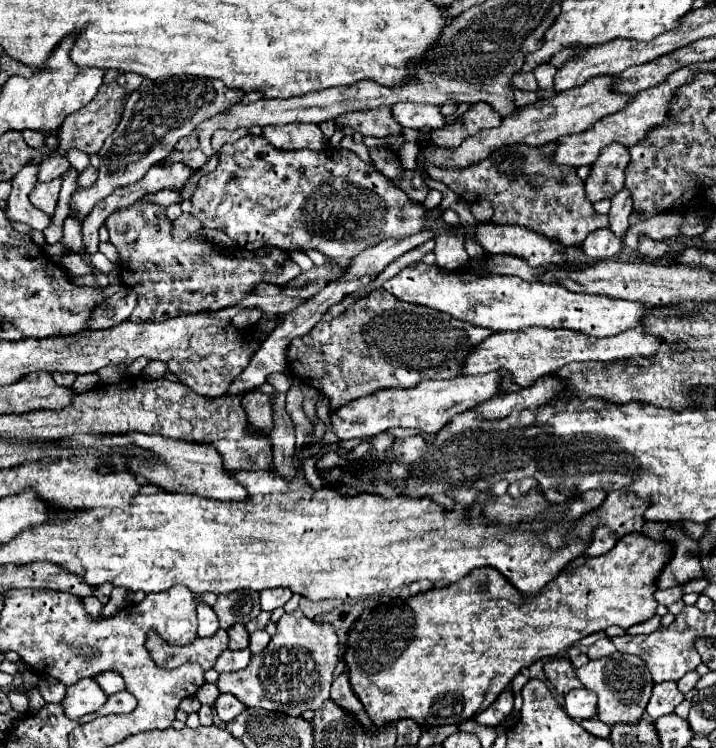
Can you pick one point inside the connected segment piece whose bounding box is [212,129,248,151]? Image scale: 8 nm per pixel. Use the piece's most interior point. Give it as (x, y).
(222, 136)

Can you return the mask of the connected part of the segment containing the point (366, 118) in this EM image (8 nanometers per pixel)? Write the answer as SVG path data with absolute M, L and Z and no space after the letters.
M376 107L364 111L350 111L350 115L340 115L338 125L350 127L364 137L398 137L402 135L402 125L394 119L392 107Z

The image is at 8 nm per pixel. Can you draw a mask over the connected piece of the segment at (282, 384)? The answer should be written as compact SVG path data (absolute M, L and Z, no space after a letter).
M274 373L268 377L267 381L276 389L278 393L285 393L292 386L291 379L284 373Z

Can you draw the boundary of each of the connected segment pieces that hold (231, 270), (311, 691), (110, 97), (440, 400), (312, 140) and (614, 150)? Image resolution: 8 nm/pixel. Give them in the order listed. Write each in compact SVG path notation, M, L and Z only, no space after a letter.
M152 203L112 213L106 219L106 227L110 231L110 243L120 255L118 269L122 283L138 295L138 303L130 315L132 323L166 321L200 311L216 313L224 307L238 305L244 297L254 293L254 287L264 281L264 275L280 273L290 261L286 251L270 245L256 251L236 247L228 255L224 255L224 251L210 251L206 255L180 259L180 255L188 253L184 249L180 251L164 207Z
M300 609L284 613L276 627L278 631L272 635L268 647L258 655L252 655L246 669L222 673L216 685L222 693L232 693L246 707L260 707L300 717L308 709L316 711L330 697L334 669L342 655L338 635L332 623L312 621Z
M112 81L108 85L102 85L100 91L96 93L96 97L92 99L92 103L88 103L88 107L82 107L80 111L72 113L62 123L62 127L58 131L58 141L60 141L58 153L66 155L70 149L80 149L80 151L84 151L88 155L98 153L100 147L102 147L102 143L104 143L104 139L114 133L114 129L116 129L116 125L120 121L122 97L124 97L124 89L116 81Z
M500 373L486 375L462 375L450 381L424 381L412 389L384 389L372 395L354 399L332 413L332 429L342 441L364 439L384 433L392 427L420 429L424 433L436 433L448 423L450 417L474 409L480 403L496 397L502 391Z
M288 123L288 125L268 125L262 129L262 135L268 143L280 149L312 149L324 151L326 143L322 131L314 123Z
M620 143L608 145L596 163L592 165L590 177L586 179L586 195L592 203L612 197L616 191L622 189L624 185L624 171L630 163L630 153L628 147Z

